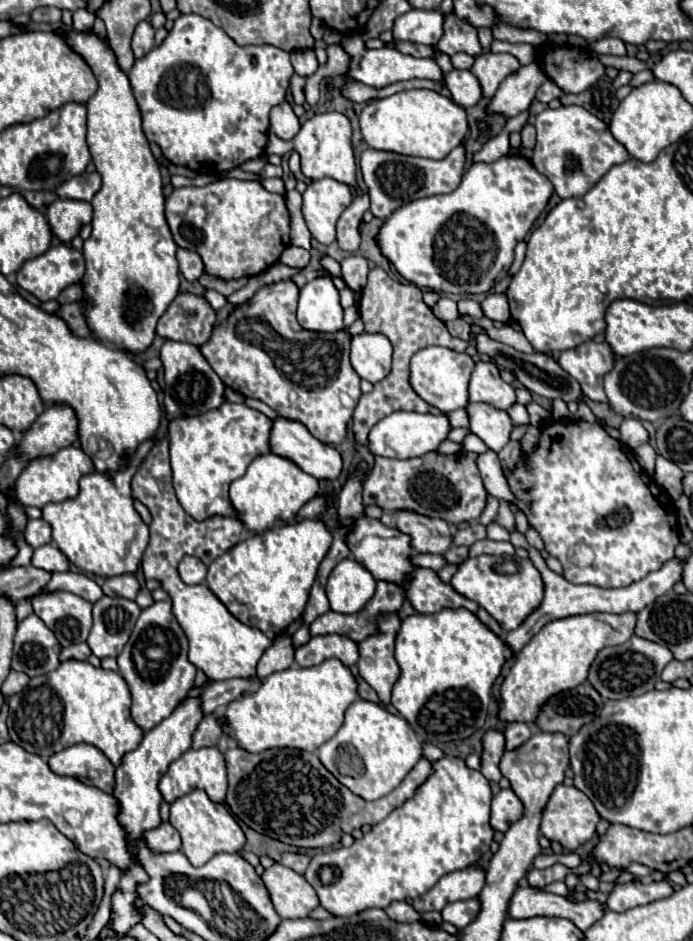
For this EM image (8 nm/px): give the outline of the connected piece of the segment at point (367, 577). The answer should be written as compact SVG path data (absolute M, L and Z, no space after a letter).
M343 559L331 571L327 581L327 599L333 611L355 613L361 611L375 595L375 579L353 559Z

